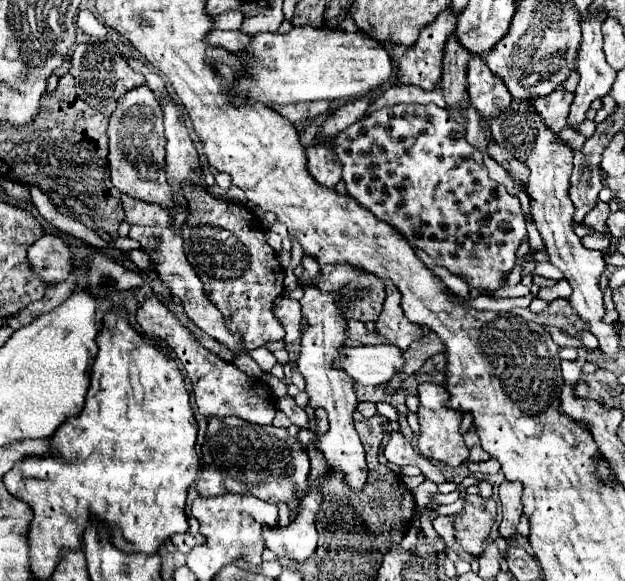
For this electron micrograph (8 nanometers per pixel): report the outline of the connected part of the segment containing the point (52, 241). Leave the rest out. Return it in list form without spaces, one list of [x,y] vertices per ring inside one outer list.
[[[62,232],[44,234],[28,248],[32,272],[48,286],[66,282],[70,268],[70,244]]]

